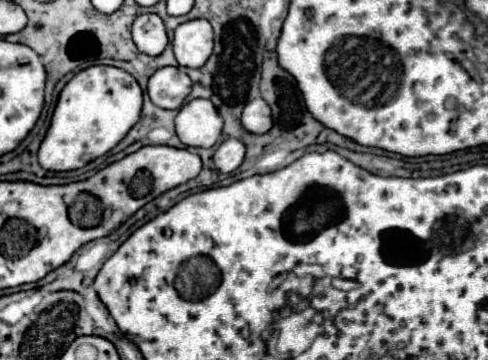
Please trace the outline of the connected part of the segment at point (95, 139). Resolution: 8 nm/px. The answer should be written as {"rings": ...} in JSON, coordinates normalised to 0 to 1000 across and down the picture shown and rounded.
{"rings":[[[184,183],[160,200],[127,250],[102,356],[78,417],[90,472],[135,478],[189,450],[230,417],[283,339],[291,300],[291,244],[258,194],[230,183]]]}

